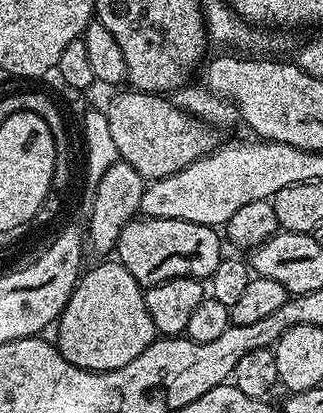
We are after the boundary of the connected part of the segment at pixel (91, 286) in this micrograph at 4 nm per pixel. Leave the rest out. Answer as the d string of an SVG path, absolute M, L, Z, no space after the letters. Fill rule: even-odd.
M118 260L100 261L103 261L100 265L93 266L91 270L88 268L80 276L69 303L65 303L57 322L57 348L69 363L104 373L125 367L125 363L133 363L133 359L137 359L137 355L156 340L157 334L145 307L144 286L139 285Z

